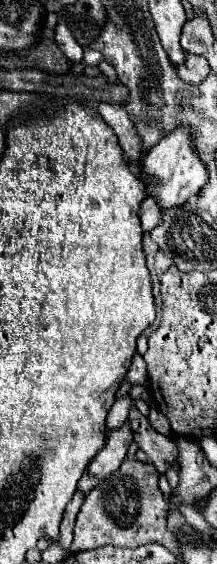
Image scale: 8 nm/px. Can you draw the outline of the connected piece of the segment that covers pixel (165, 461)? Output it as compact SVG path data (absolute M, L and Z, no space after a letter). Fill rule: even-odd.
M130 406L128 424L132 424L134 442L138 444L140 450L144 450L144 452L148 454L150 462L152 462L160 472L166 472L168 464L176 464L176 446L174 446L172 438L158 434L158 432L150 426L148 418L138 412L136 406Z

